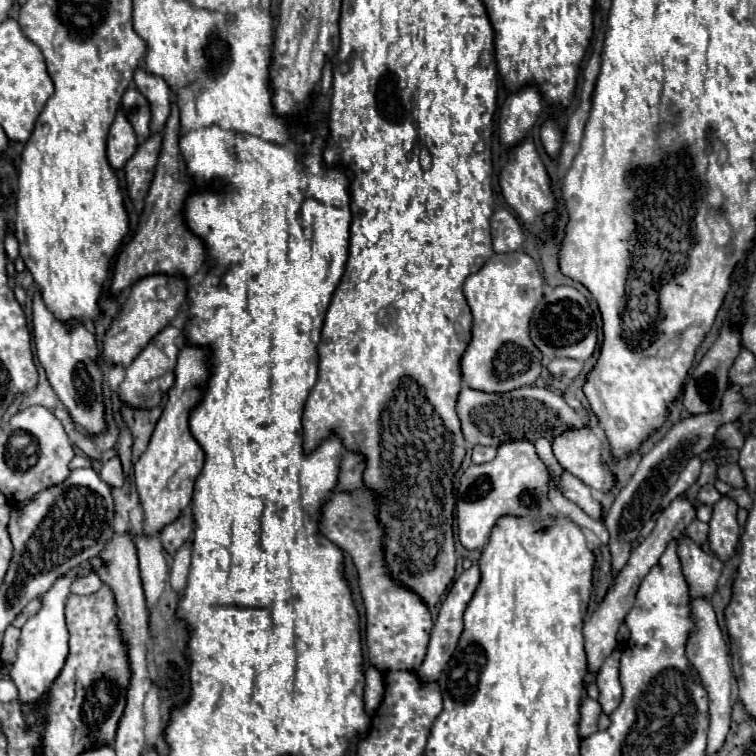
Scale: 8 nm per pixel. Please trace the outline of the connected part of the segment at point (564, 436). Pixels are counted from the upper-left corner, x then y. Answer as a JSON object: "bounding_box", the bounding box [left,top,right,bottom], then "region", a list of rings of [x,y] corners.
{"bounding_box":[552,426,614,490],"region":[[[588,426],[568,428],[552,438],[552,450],[560,466],[578,476],[584,484],[598,490],[612,488],[614,476],[606,464],[604,440],[600,440]]]}

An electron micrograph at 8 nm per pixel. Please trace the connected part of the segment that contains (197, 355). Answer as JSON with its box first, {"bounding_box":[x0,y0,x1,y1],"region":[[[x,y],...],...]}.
{"bounding_box":[134,344,212,534],"region":[[[182,344],[174,370],[174,386],[168,390],[168,402],[152,432],[146,452],[134,464],[134,482],[144,508],[144,532],[156,534],[170,520],[176,520],[192,502],[194,482],[204,466],[204,450],[190,432],[190,414],[204,400],[208,382],[212,378],[212,348],[198,344]]]}

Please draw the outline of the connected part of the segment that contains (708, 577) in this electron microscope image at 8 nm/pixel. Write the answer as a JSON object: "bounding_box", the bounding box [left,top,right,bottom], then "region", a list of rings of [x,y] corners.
{"bounding_box":[678,536,722,598],"region":[[[682,536],[678,544],[678,556],[682,572],[690,588],[690,598],[710,598],[716,592],[718,578],[722,574],[722,560],[714,554],[706,554],[690,538]]]}

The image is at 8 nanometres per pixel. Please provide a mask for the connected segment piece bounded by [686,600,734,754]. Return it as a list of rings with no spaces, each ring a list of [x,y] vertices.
[[[692,600],[692,618],[696,622],[696,628],[688,640],[688,660],[694,664],[694,668],[700,674],[702,686],[708,692],[710,698],[710,728],[708,728],[708,750],[706,754],[714,754],[718,748],[722,748],[724,738],[730,730],[730,712],[732,712],[732,670],[728,664],[728,646],[722,638],[722,632],[718,628],[716,616],[712,606],[706,600]]]

